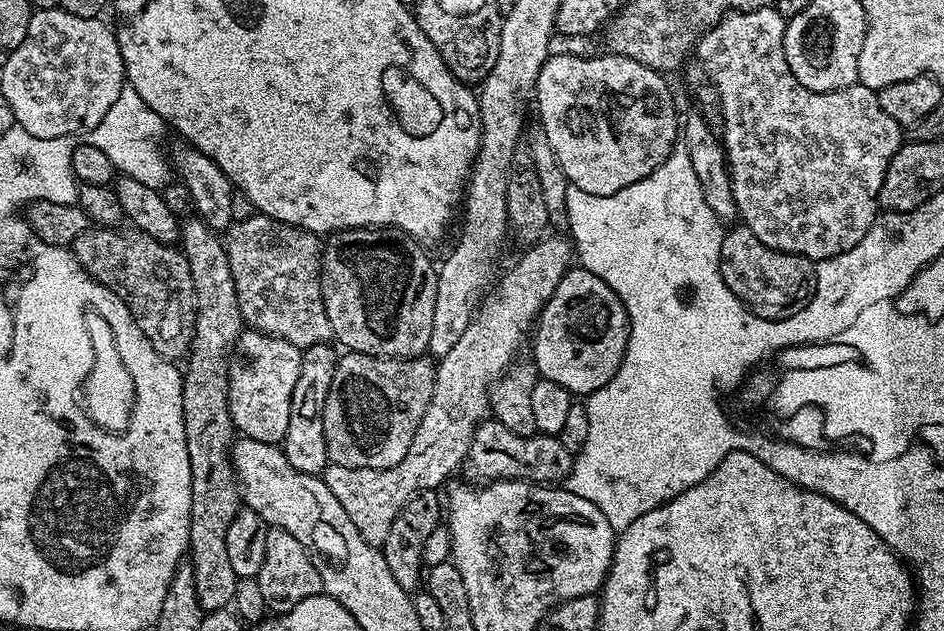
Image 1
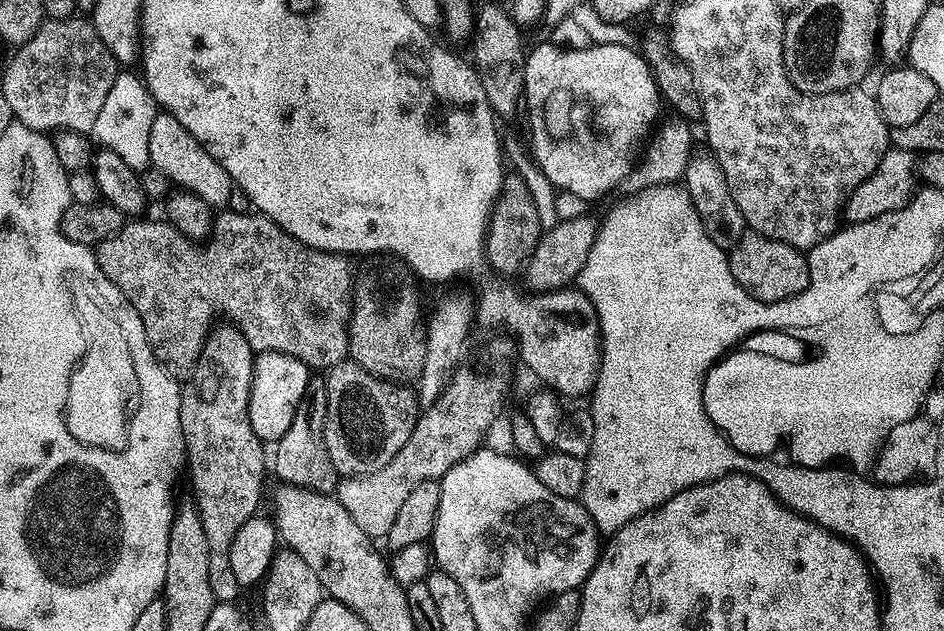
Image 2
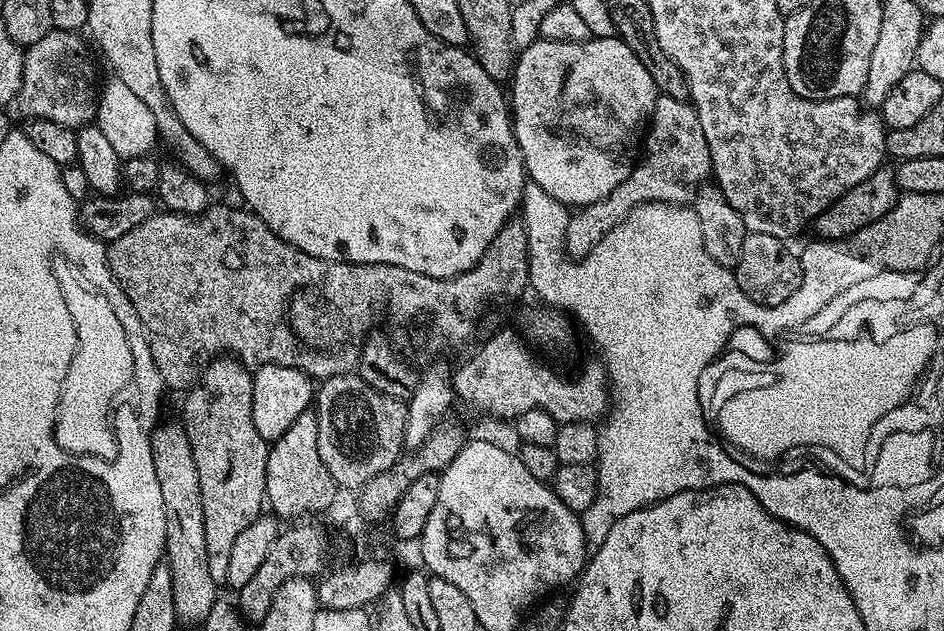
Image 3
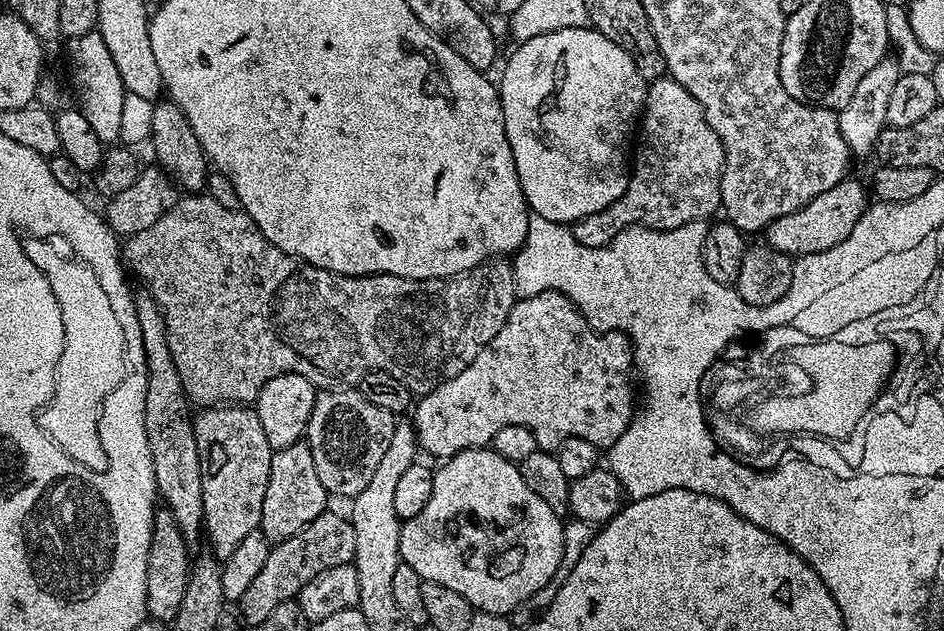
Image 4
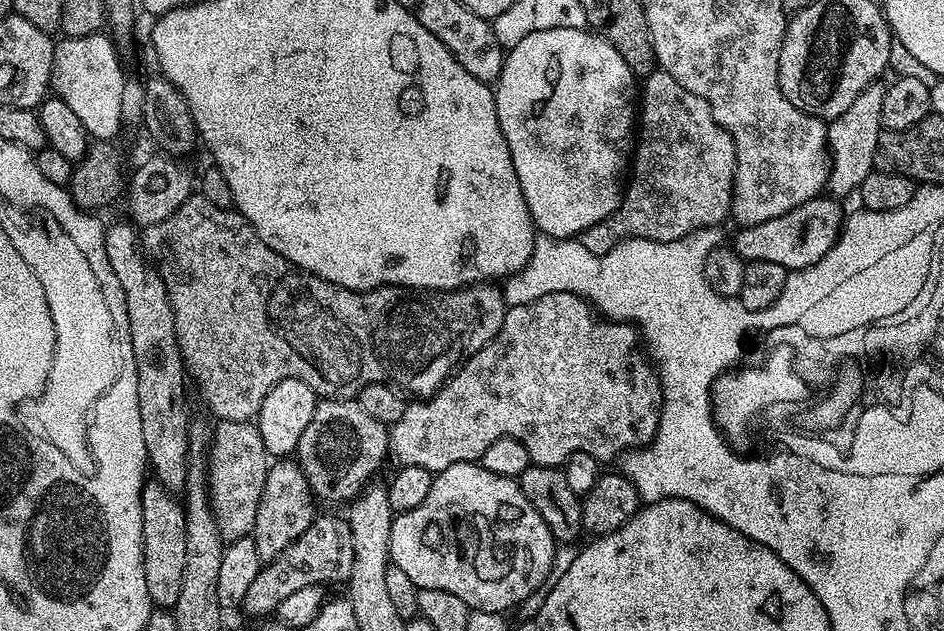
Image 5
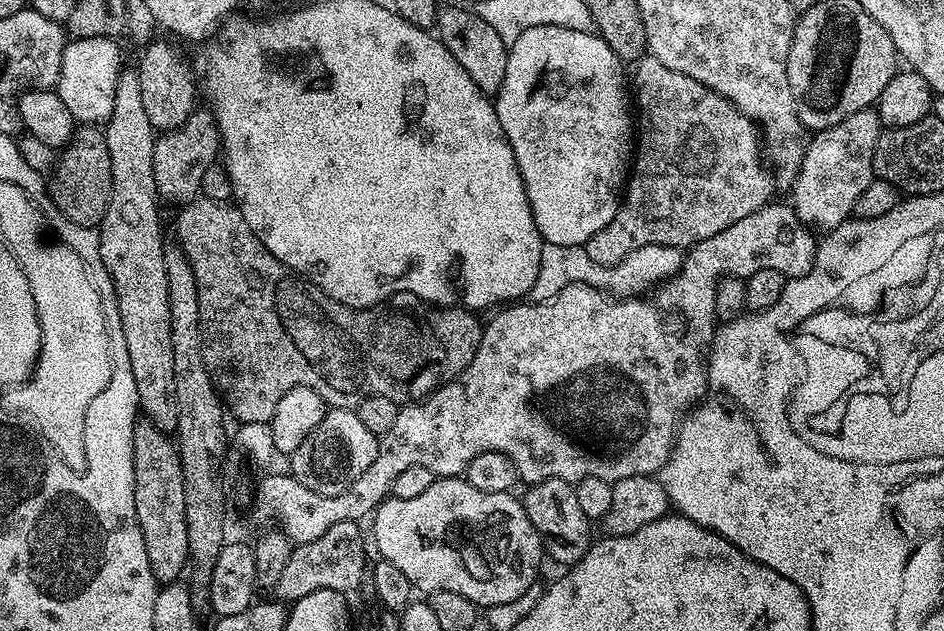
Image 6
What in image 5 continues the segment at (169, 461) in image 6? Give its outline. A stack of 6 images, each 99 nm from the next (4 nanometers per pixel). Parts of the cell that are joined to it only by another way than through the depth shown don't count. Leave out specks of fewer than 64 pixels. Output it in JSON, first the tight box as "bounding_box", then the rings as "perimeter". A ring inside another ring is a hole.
{"bounding_box":[140,478,186,610],"perimeter":[[[155,478],[144,481],[140,495],[142,502],[142,534],[144,535],[144,569],[146,570],[146,590],[150,590],[153,605],[160,610],[175,609],[178,593],[182,590],[182,570],[186,570],[186,514],[179,495],[171,487]]]}

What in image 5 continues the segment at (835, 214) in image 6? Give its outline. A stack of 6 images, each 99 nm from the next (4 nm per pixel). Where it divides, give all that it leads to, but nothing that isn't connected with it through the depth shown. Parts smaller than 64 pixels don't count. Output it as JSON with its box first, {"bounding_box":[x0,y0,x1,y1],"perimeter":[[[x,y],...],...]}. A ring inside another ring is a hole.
{"bounding_box":[826,83,884,198],"perimeter":[[[883,83],[871,84],[869,88],[862,90],[862,94],[858,94],[858,98],[854,98],[854,106],[850,106],[846,114],[827,125],[830,167],[826,188],[833,197],[841,198],[840,196],[848,196],[851,192],[853,195],[864,179],[874,171],[874,154],[882,131],[880,119],[884,90]]]}

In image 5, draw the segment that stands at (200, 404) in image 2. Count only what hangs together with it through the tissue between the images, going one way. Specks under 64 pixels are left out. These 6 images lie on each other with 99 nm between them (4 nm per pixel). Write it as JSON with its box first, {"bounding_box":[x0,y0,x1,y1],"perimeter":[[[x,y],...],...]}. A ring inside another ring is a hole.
{"bounding_box":[208,420,270,542],"perimeter":[[[221,420],[215,425],[208,459],[208,488],[212,491],[212,509],[218,518],[218,530],[225,542],[252,535],[269,467],[270,457],[262,446],[262,434],[255,423]]]}

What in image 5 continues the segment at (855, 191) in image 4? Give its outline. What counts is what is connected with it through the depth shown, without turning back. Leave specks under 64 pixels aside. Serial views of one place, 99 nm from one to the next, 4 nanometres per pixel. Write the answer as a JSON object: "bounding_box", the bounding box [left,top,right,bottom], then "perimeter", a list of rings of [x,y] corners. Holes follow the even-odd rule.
{"bounding_box":[734,198,846,270],"perimeter":[[[817,198],[806,202],[802,206],[798,206],[794,210],[790,210],[786,214],[778,214],[778,218],[770,218],[766,222],[758,222],[757,224],[749,224],[741,227],[740,233],[736,236],[736,244],[734,243],[734,251],[740,255],[741,260],[751,262],[778,262],[778,266],[789,270],[799,270],[814,266],[814,262],[818,262],[826,254],[826,250],[830,250],[830,246],[834,246],[836,239],[840,237],[840,230],[844,227],[846,212],[839,208],[837,201],[832,198]]]}

